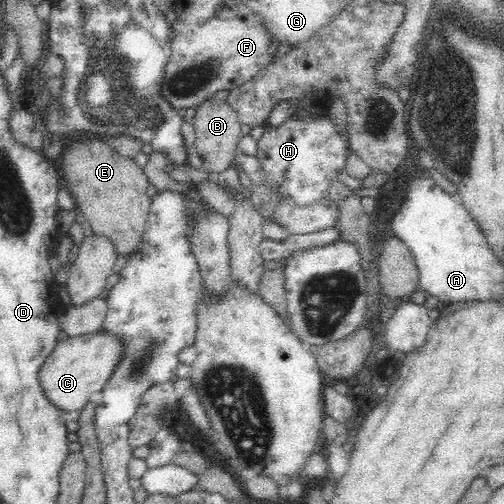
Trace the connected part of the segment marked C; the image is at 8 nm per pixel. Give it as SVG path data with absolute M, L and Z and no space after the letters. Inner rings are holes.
M99 331L68 337L60 341L40 365L40 372L38 372L40 387L50 404L63 412L84 408L84 405L89 403L90 395L101 392L102 388L108 384L124 347L125 344L119 336Z

